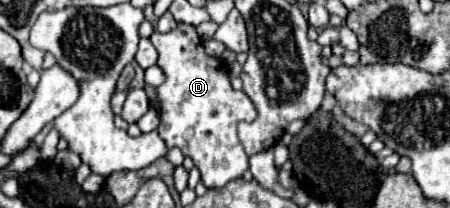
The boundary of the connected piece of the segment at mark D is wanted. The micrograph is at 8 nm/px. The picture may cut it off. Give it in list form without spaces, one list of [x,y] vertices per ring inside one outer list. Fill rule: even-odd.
[[[179,24],[167,34],[155,30],[151,42],[159,54],[157,64],[167,76],[157,88],[161,114],[161,124],[157,128],[159,136],[167,148],[177,146],[183,156],[193,160],[195,168],[201,172],[201,182],[207,188],[223,188],[229,180],[241,178],[249,168],[249,156],[237,138],[237,124],[255,120],[257,112],[253,102],[245,92],[231,88],[225,62],[205,54],[193,26]]]

